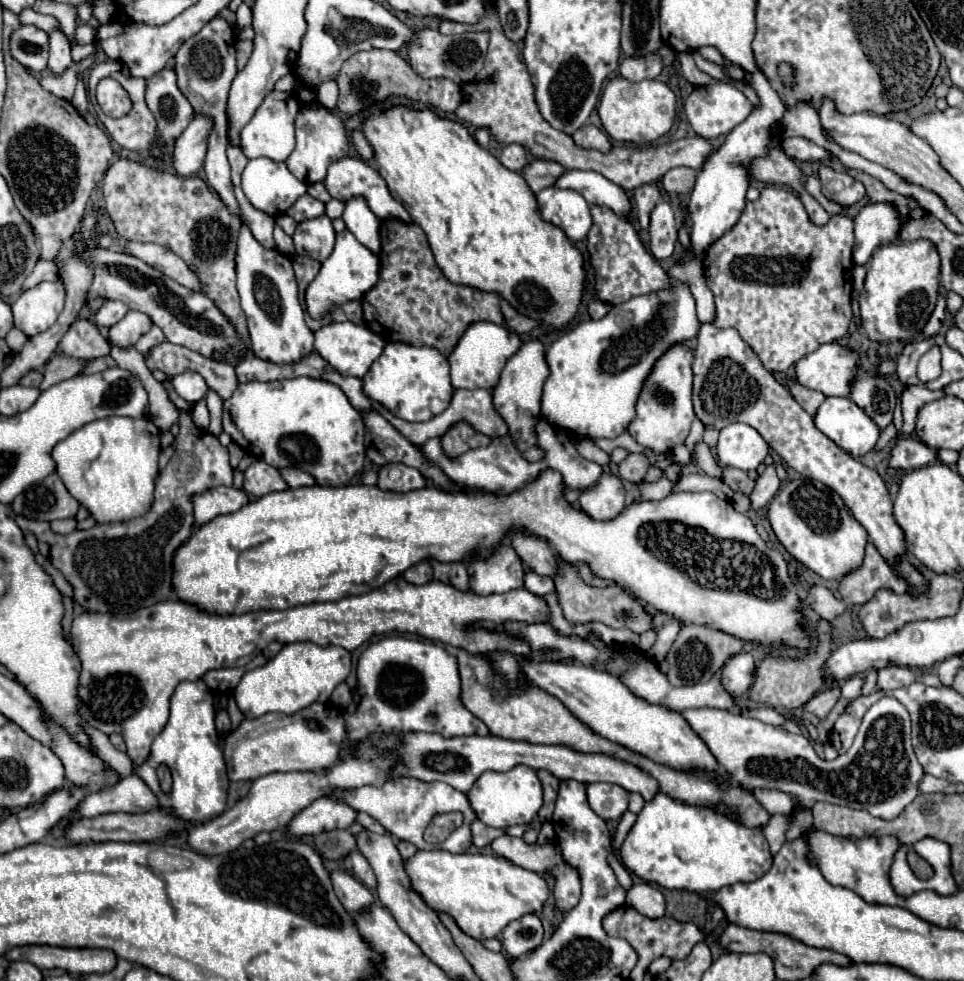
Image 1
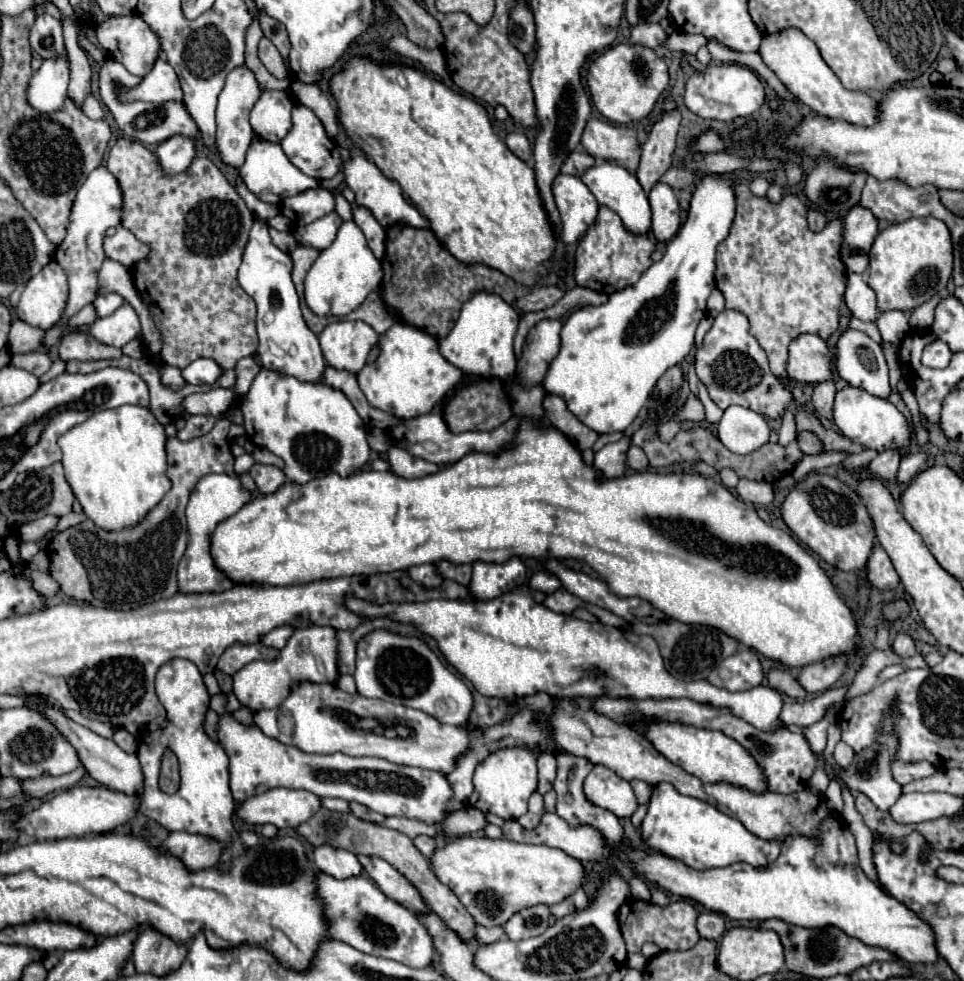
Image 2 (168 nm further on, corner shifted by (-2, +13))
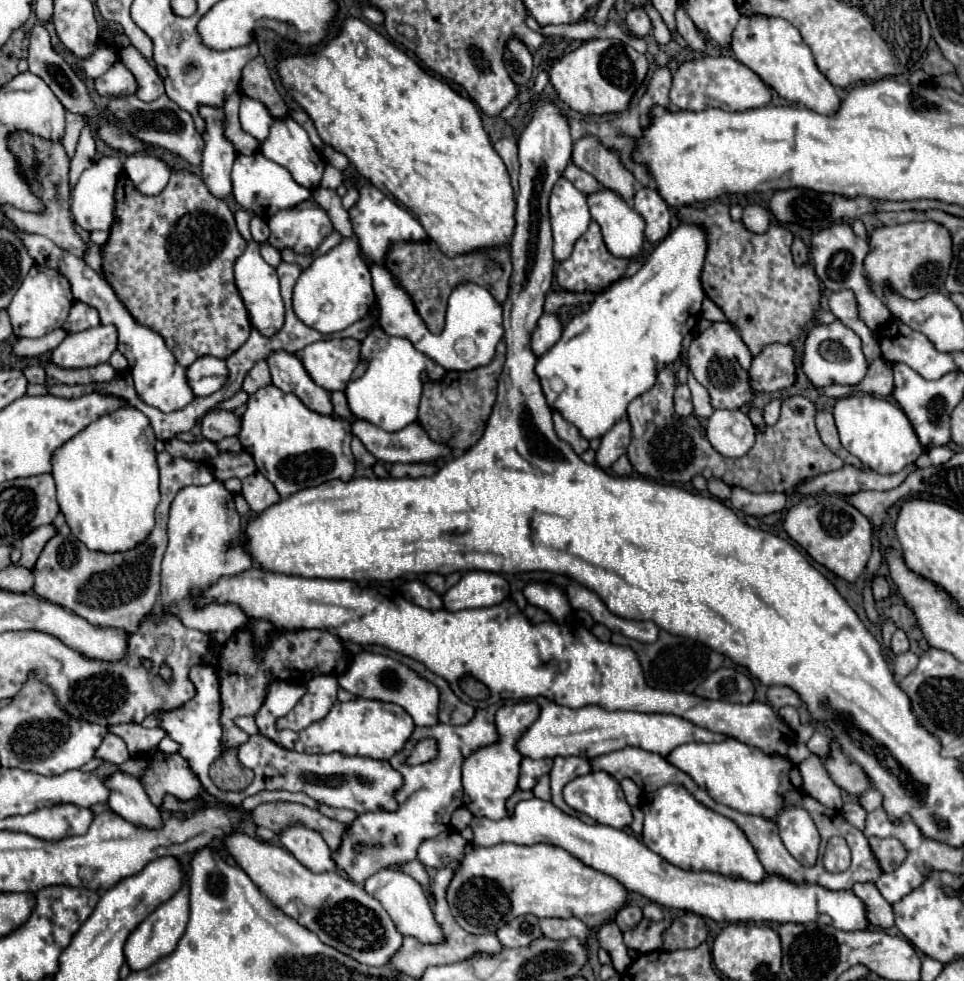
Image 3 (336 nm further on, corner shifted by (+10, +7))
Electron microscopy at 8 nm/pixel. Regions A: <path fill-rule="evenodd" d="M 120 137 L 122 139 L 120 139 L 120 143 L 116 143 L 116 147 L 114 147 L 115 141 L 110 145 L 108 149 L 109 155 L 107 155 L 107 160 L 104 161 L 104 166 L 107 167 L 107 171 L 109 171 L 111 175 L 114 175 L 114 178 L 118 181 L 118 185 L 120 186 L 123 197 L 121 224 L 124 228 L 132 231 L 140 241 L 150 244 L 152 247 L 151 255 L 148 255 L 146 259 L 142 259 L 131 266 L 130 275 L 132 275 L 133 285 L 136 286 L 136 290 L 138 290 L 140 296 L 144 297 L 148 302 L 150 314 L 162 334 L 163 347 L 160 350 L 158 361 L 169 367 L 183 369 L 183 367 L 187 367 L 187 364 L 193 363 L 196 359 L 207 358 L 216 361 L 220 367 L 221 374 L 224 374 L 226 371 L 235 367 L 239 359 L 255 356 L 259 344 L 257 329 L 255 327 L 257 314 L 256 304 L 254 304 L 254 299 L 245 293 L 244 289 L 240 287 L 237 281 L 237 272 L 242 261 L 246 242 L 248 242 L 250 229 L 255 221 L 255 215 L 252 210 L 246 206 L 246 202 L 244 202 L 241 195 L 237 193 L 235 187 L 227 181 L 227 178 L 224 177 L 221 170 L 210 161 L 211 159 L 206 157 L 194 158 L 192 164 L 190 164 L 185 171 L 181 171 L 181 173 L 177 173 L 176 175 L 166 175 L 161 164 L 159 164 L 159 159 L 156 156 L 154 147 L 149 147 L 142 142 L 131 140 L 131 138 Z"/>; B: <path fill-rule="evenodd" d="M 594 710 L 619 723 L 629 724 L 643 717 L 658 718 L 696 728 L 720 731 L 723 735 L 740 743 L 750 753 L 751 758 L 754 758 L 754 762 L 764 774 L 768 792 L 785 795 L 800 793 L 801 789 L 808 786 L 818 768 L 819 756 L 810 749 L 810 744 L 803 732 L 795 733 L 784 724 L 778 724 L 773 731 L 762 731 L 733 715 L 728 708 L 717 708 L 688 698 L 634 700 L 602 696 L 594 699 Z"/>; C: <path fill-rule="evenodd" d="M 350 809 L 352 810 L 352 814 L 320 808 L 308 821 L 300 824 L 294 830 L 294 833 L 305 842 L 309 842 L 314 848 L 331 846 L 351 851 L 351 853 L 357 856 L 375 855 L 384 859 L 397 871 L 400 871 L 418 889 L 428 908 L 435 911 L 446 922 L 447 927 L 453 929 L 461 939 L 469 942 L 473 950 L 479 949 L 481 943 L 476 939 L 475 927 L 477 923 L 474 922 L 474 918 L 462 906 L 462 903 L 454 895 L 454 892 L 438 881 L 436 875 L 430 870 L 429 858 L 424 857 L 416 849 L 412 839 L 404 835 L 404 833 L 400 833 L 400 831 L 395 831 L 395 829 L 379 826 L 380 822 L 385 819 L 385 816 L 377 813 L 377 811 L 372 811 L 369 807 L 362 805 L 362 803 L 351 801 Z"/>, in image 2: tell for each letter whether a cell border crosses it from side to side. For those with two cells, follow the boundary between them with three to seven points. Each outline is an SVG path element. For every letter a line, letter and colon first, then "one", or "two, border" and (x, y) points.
A: one
B: one
C: two, border (352, 814), (365, 820), (378, 825)

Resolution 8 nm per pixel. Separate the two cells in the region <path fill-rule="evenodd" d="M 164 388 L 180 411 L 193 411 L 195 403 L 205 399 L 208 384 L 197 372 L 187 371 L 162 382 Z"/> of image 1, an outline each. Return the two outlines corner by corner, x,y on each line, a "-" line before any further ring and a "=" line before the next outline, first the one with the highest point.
187,371
170,379
174,390
188,403
197,403
205,399
206,393
209,392
208,384
197,372
=
170,378
164,380
162,384
164,385
169,397
172,399
172,402
174,402
175,406
177,406
180,411
193,411
195,403
188,403
187,400
182,399
182,397
179,396
179,394
177,394
177,392
174,390
174,387
172,387

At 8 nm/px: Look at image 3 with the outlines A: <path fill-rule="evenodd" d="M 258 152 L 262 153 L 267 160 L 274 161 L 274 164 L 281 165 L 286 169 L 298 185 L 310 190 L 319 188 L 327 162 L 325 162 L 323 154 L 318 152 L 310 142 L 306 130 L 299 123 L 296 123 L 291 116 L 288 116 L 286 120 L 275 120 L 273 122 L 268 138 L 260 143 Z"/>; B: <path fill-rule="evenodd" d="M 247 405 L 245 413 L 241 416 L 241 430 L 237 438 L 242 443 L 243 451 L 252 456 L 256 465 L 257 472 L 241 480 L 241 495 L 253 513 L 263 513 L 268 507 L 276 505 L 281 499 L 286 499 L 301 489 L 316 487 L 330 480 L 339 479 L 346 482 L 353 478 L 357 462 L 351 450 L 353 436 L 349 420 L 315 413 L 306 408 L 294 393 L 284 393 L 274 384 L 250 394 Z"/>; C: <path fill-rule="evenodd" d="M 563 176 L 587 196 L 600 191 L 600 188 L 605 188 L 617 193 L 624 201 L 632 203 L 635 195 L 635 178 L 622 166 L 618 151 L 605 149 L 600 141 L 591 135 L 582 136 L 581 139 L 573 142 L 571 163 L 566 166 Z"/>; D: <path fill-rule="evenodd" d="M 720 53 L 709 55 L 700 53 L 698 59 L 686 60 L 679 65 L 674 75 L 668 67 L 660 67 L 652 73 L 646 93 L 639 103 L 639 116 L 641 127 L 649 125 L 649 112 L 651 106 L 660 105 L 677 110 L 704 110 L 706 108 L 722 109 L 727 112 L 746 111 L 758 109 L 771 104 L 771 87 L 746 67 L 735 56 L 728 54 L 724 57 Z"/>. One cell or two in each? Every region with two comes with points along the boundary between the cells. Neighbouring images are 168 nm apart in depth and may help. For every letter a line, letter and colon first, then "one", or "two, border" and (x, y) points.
A: one
B: two, border (257, 472), (274, 487), (281, 498)
C: two, border (571, 162), (585, 170), (601, 187)
D: two, border (673, 75), (668, 94), (670, 106)

